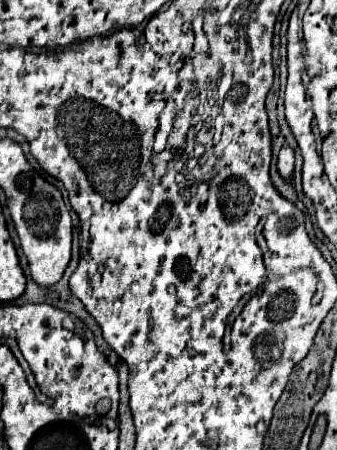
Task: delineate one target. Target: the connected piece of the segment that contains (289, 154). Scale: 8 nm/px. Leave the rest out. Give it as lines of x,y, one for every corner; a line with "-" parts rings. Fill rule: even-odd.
283,145
279,151
279,161
277,161
279,173
283,177
283,181
293,181
293,169
295,169
295,153
291,147

